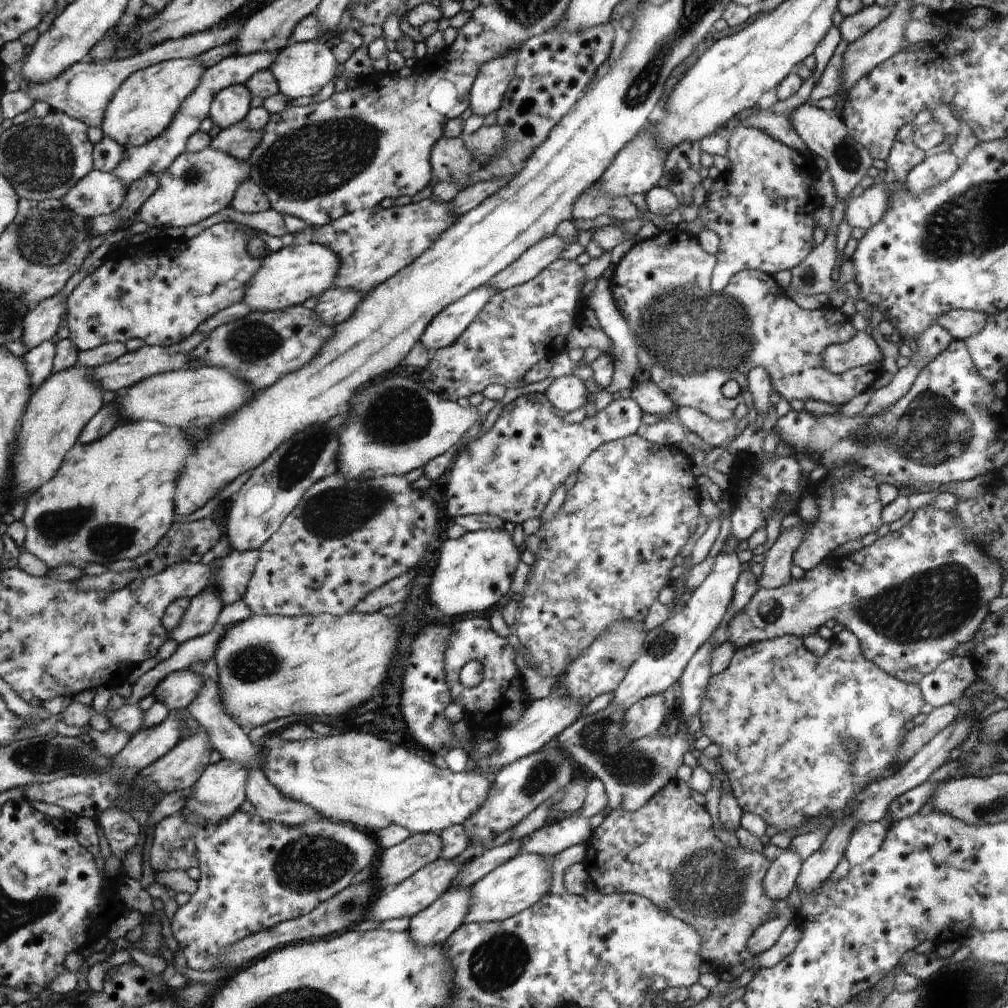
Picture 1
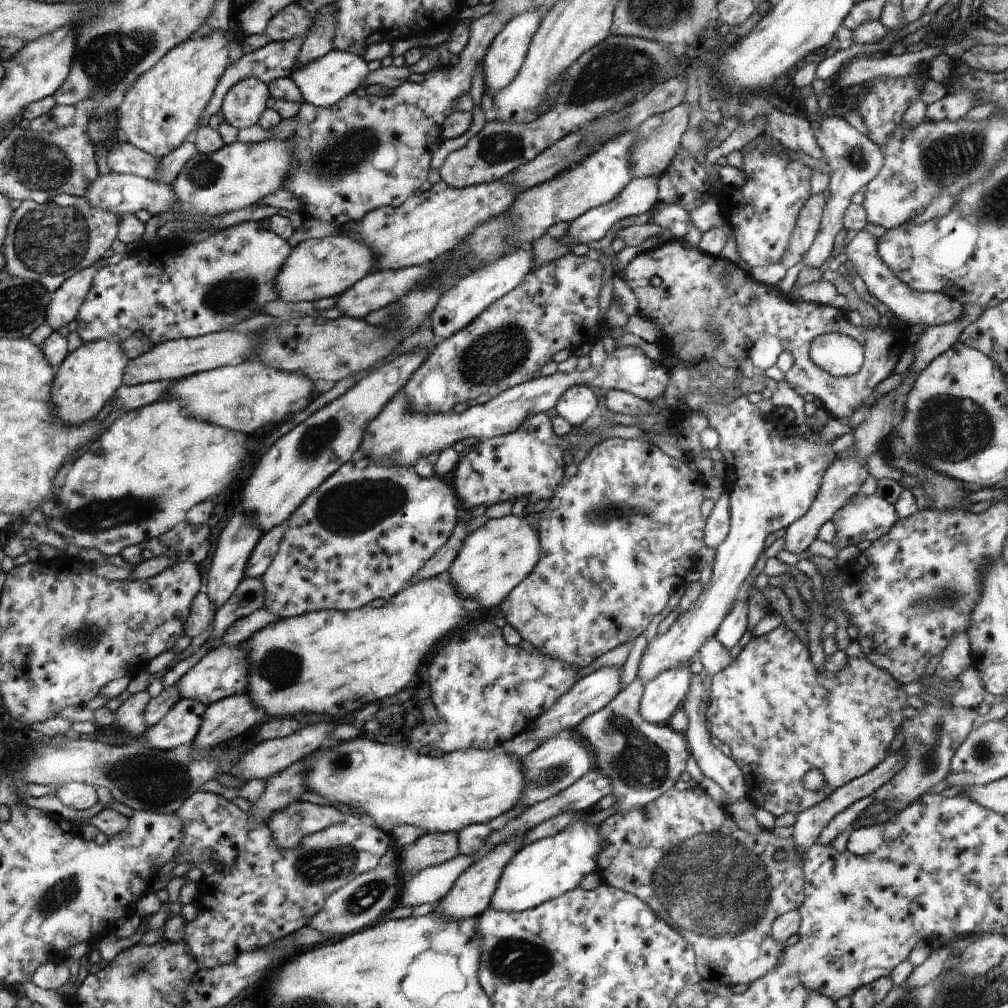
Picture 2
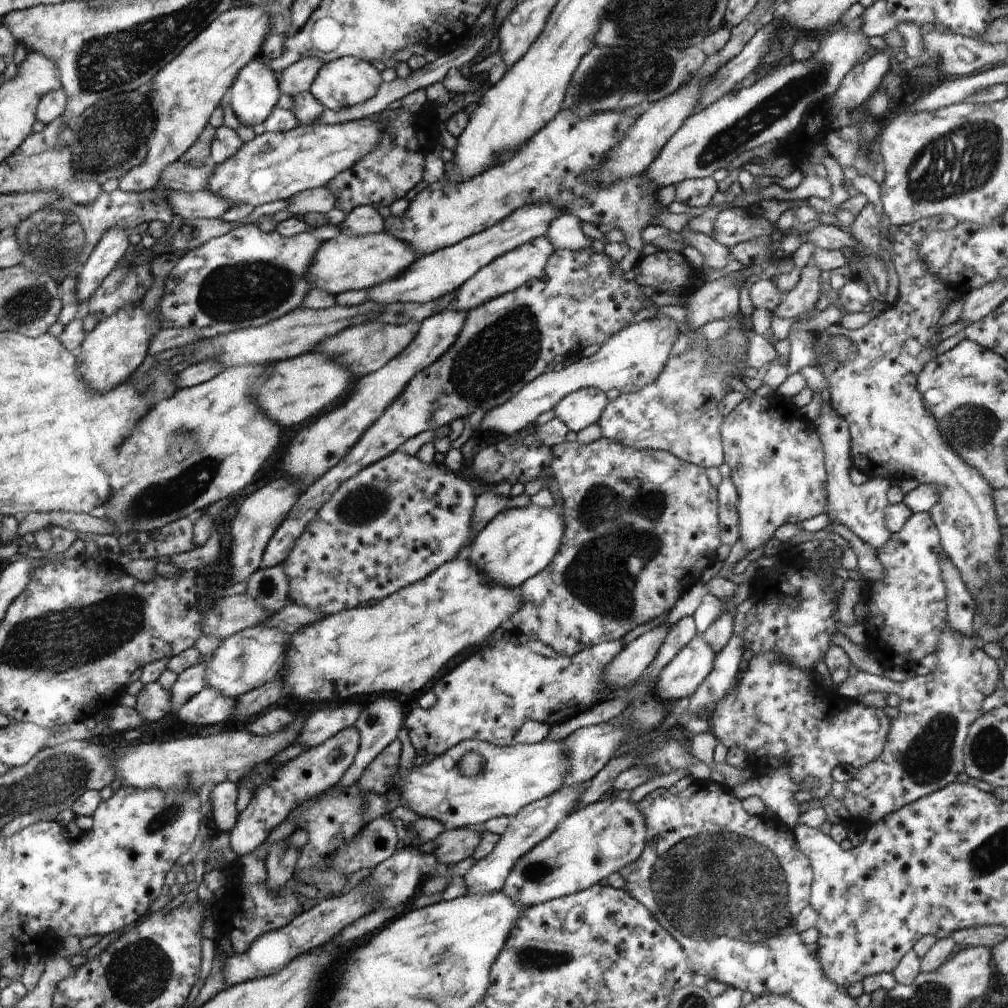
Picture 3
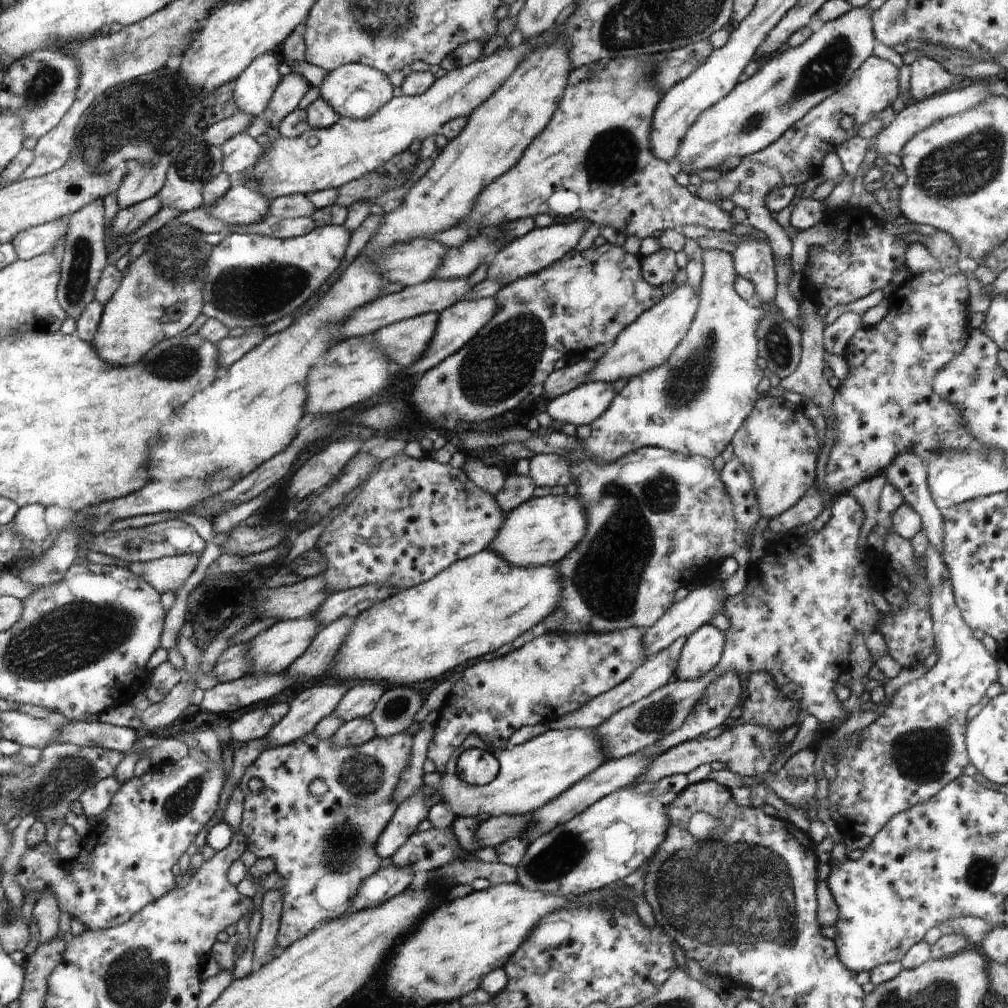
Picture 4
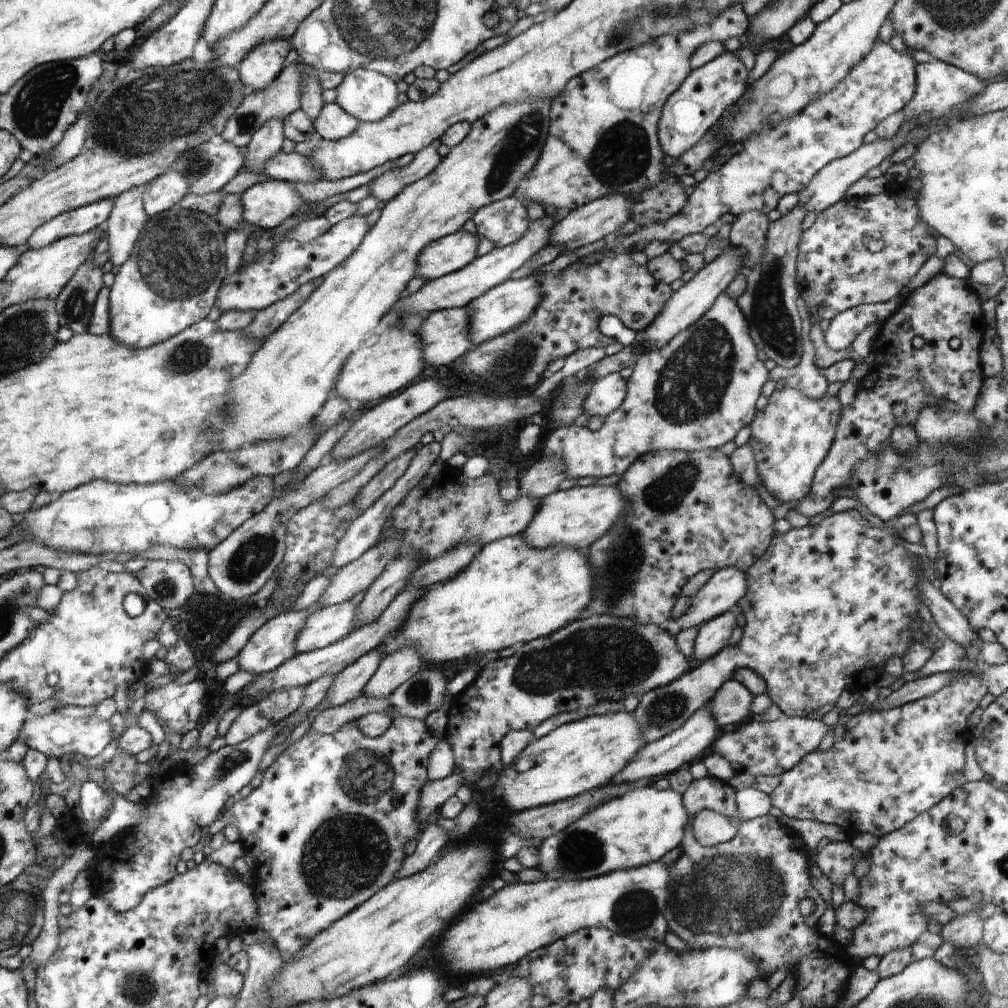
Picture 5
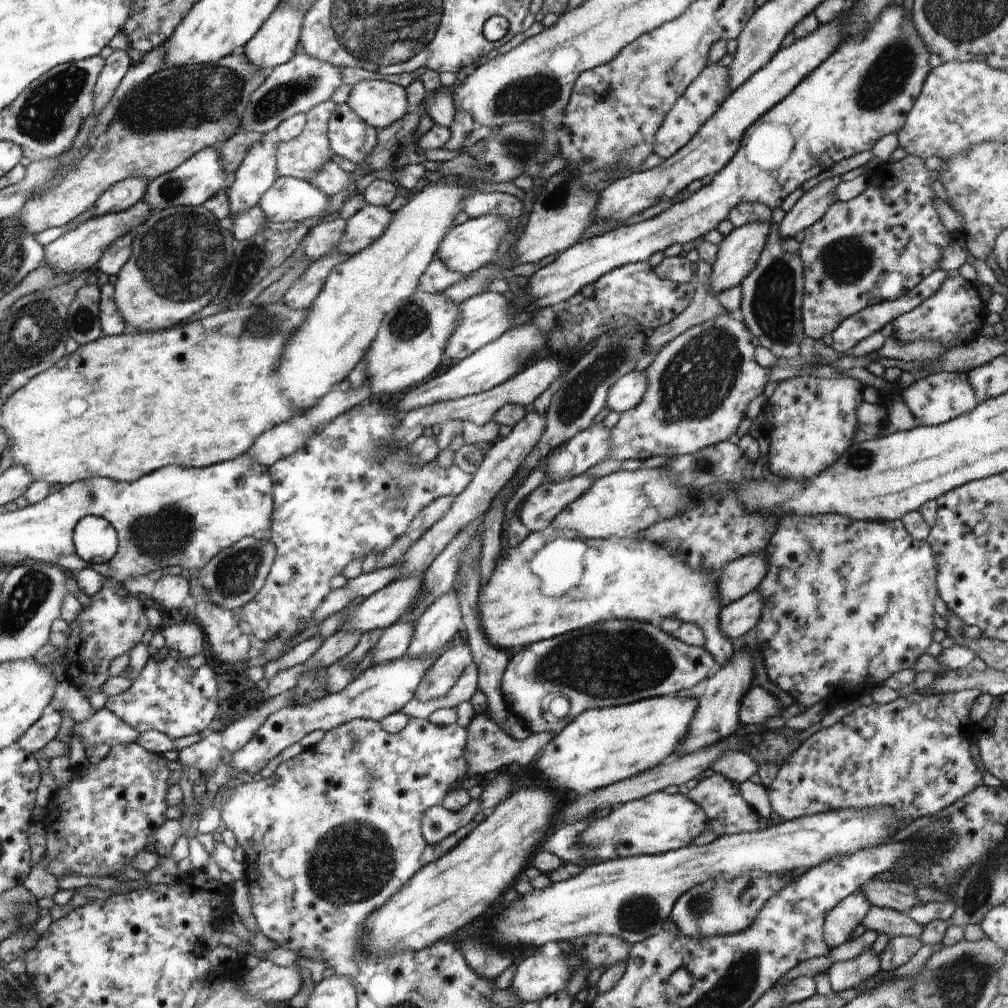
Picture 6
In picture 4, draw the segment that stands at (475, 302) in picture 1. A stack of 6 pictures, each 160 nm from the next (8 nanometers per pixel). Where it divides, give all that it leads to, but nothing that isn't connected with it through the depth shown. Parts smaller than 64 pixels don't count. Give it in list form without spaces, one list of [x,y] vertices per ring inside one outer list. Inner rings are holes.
[[[584,218],[569,224],[554,223],[548,227],[536,227],[532,232],[524,235],[520,239],[514,239],[508,243],[503,250],[500,250],[489,261],[487,269],[487,278],[492,278],[500,282],[500,284],[509,285],[515,280],[524,279],[528,275],[535,275],[537,272],[550,267],[557,260],[563,258],[567,252],[574,251],[580,236],[584,234],[591,223]]]

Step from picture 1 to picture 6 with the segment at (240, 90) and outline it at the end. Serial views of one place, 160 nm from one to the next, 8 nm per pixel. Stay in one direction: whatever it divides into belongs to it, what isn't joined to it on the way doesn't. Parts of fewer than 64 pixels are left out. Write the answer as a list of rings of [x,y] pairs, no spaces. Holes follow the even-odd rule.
[[[280,5],[243,48],[247,60],[262,72],[269,72],[294,58],[302,34],[306,11]]]

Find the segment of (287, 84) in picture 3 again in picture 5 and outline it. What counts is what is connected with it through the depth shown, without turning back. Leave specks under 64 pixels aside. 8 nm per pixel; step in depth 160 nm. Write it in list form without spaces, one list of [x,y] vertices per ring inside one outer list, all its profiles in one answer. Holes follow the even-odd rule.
[[[269,118],[252,136],[244,151],[244,170],[264,175],[261,168],[283,147],[283,118]]]

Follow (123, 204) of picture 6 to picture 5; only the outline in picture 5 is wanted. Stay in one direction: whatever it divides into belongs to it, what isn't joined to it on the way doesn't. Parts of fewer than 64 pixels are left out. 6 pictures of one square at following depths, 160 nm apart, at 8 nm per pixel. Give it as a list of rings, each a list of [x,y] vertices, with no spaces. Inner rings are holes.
[[[114,199],[101,200],[98,203],[92,203],[73,211],[66,211],[62,215],[55,216],[54,219],[48,220],[47,223],[40,225],[35,228],[35,231],[31,234],[28,239],[28,246],[30,249],[41,249],[51,245],[60,239],[65,239],[66,237],[72,235],[81,235],[85,232],[91,231],[93,228],[100,226],[101,222],[107,220],[108,215],[111,211],[111,206]]]

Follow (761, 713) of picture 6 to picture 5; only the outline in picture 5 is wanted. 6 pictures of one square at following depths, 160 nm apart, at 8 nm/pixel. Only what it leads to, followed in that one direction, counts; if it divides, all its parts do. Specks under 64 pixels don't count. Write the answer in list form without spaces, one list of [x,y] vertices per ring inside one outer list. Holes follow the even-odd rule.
[[[736,679],[727,680],[707,703],[711,719],[718,728],[738,726],[749,714],[754,696]]]

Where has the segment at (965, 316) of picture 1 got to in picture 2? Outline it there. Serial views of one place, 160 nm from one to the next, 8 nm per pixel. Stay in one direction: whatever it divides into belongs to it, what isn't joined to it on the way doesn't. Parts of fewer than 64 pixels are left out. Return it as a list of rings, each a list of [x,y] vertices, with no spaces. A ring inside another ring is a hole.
[[[862,230],[852,234],[845,242],[845,254],[858,272],[858,275],[864,281],[870,294],[880,302],[888,306],[889,310],[895,314],[896,320],[911,326],[919,324],[920,326],[945,325],[963,317],[964,307],[952,297],[940,293],[921,293],[912,290],[907,284],[904,284],[894,273],[887,268],[883,260],[880,260],[877,251],[877,241],[874,239],[874,233]]]

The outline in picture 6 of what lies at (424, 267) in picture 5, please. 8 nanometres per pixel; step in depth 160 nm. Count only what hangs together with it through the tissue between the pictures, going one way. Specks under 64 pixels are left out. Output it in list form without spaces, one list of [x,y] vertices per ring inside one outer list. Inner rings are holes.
[[[486,215],[475,219],[469,219],[463,224],[456,225],[448,231],[448,234],[435,256],[440,259],[449,269],[465,275],[473,273],[485,264],[492,263],[500,242],[507,240],[509,229],[507,221],[496,215]]]

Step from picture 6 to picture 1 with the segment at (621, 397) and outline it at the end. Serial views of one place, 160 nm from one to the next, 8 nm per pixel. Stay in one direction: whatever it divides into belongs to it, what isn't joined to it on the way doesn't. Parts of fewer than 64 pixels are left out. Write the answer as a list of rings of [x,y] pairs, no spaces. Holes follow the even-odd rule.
[[[575,375],[556,377],[544,394],[556,408],[572,412],[589,402],[590,393]]]

